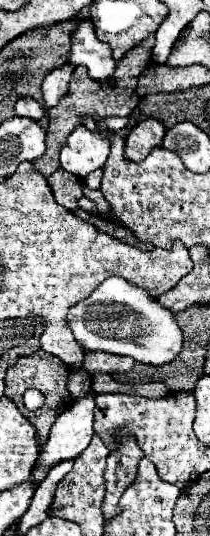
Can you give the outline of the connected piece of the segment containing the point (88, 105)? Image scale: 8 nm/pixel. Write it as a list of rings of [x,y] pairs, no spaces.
[[[147,36],[147,40],[141,40],[141,44],[137,44],[135,48],[131,48],[129,52],[125,52],[125,56],[117,62],[117,68],[113,72],[113,76],[109,78],[107,84],[95,82],[85,68],[77,66],[69,84],[69,92],[65,94],[65,98],[61,98],[61,102],[53,108],[47,110],[47,118],[49,118],[49,126],[47,126],[47,150],[41,158],[37,158],[33,162],[33,166],[43,174],[43,176],[51,176],[57,168],[59,168],[59,150],[63,148],[67,136],[71,134],[73,128],[83,124],[83,118],[105,118],[105,116],[129,116],[133,112],[133,108],[139,104],[139,96],[135,96],[135,86],[137,86],[137,76],[141,74],[141,70],[151,64],[153,56],[151,56],[151,48],[153,48],[153,40],[155,36]]]

